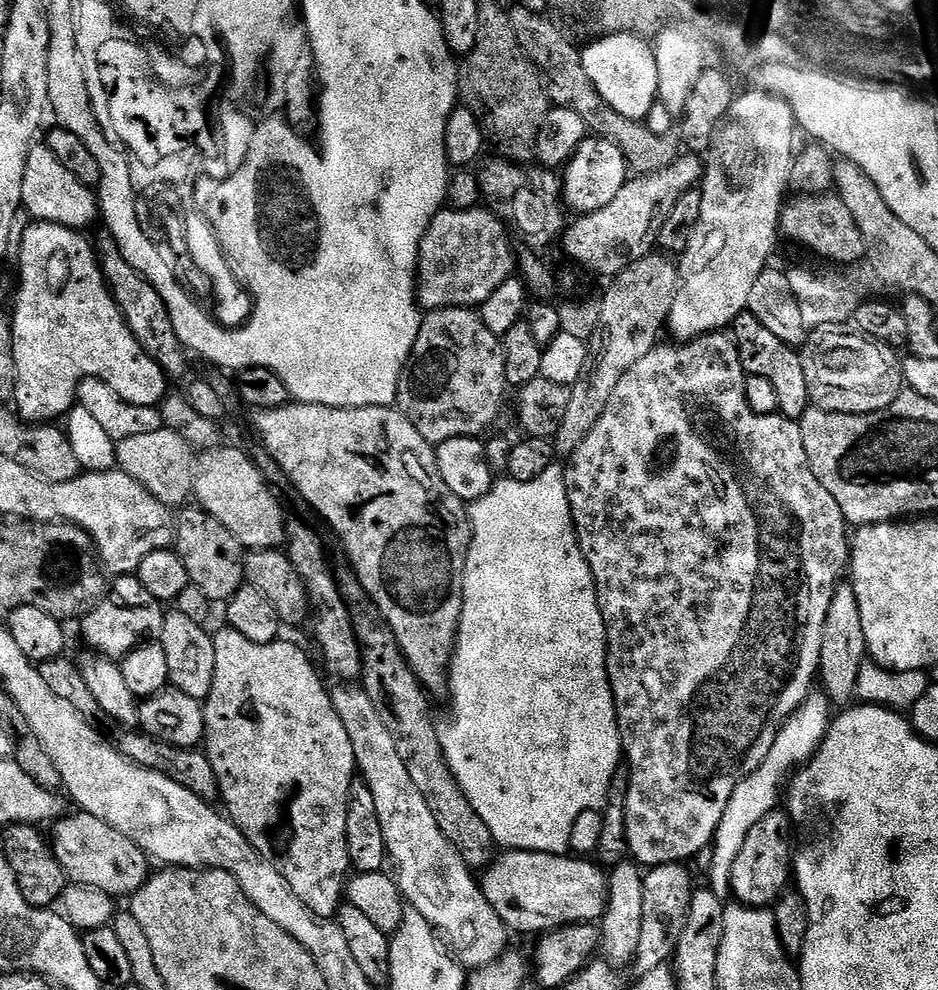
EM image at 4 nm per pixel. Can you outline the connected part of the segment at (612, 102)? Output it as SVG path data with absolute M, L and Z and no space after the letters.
M622 32L591 41L581 51L582 66L590 74L590 82L598 94L618 114L631 120L647 121L652 107L657 107L660 91L658 90L658 62L653 45L643 36Z

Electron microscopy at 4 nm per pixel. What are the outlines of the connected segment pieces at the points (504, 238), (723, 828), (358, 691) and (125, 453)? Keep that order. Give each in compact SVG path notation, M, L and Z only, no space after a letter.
M487 207L468 212L441 210L430 222L420 243L418 303L421 309L476 308L513 275L518 260L512 256L505 221Z
M823 691L809 692L802 706L798 706L796 713L784 721L784 725L778 730L778 738L774 738L774 746L770 746L766 758L762 758L762 766L758 766L754 774L742 778L742 782L736 784L734 794L730 794L730 802L726 802L722 822L718 822L716 838L710 845L712 861L708 864L708 880L706 880L707 887L711 888L714 894L718 894L720 900L729 899L732 891L734 861L738 859L750 830L754 830L754 826L758 826L758 822L762 822L766 814L777 811L779 804L776 803L779 800L781 803L782 789L786 781L797 770L805 767L820 748L830 723L828 708L830 709L830 701Z
M336 686L331 689L334 710L350 734L350 746L354 746L354 758L359 779L370 786L374 794L374 807L378 810L378 822L382 822L382 838L386 838L389 861L396 863L394 879L400 885L407 907L422 914L430 922L441 944L452 959L465 969L481 968L493 964L509 951L510 929L494 914L494 906L486 902L481 881L474 877L473 869L462 862L462 854L450 846L446 834L438 830L426 798L418 794L402 757L394 747L394 738L382 722L382 714L370 702L368 693L360 686Z
M159 428L154 434L138 434L135 438L126 438L116 446L116 462L119 471L137 480L158 502L169 506L183 505L184 499L193 495L196 487L196 462L194 449L183 432L172 428Z

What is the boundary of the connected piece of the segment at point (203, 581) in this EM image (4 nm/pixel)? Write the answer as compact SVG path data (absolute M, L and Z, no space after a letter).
M199 506L185 507L184 513L179 513L175 521L176 535L174 537L174 550L178 558L182 558L182 566L186 566L189 584L198 586L206 598L214 602L227 602L240 588L245 587L244 557L246 549L243 544L218 522L209 512Z

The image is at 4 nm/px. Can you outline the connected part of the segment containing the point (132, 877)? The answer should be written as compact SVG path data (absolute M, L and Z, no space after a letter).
M73 811L55 821L56 828L50 832L52 853L58 858L62 870L69 881L82 886L94 886L113 898L130 898L148 880L150 875L150 857L126 834L114 830L114 826L106 826L102 818L94 818L94 814Z

